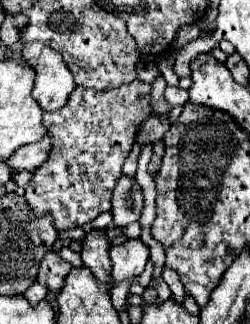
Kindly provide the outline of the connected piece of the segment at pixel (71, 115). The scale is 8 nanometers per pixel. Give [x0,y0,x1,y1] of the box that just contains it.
[25,80,151,232]

